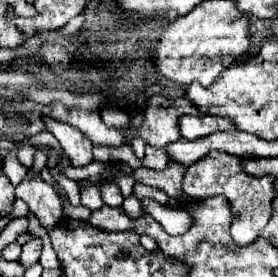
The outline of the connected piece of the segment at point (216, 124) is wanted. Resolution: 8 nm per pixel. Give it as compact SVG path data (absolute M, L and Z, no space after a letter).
M185 114L183 118L179 118L179 132L185 140L197 140L219 130L233 130L231 120L221 116L211 116L211 114L205 114L205 116Z

